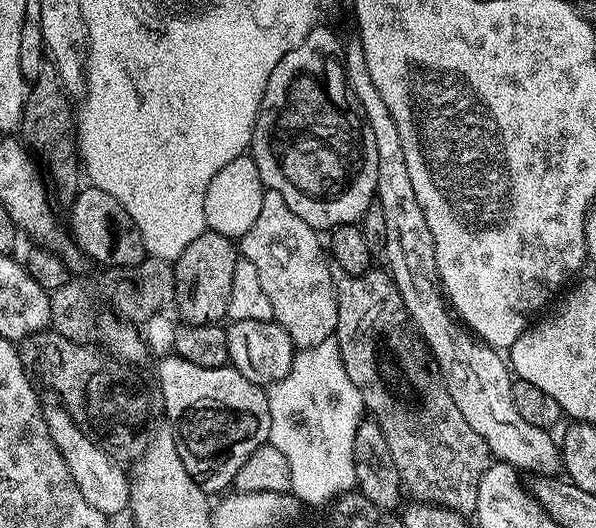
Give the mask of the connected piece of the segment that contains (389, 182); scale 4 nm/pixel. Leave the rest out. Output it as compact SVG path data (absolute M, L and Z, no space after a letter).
M353 38L350 44L348 41L343 51L345 77L363 114L369 119L371 134L375 134L375 150L379 150L375 203L383 206L383 214L387 214L387 246L383 260L389 263L387 271L403 298L406 317L429 349L443 387L451 394L455 406L459 406L459 414L463 414L463 418L467 418L467 426L471 426L471 430L487 442L490 453L500 463L518 470L527 468L532 474L560 473L563 465L558 441L553 441L546 429L531 426L531 422L525 421L519 410L515 410L515 402L511 398L514 377L506 357L455 319L437 273L435 238L431 238L427 218L423 218L419 198L415 198L411 177L407 174L403 141L395 127L395 118L391 118L391 110L387 110L379 90L375 90L375 82L371 82L360 39Z

